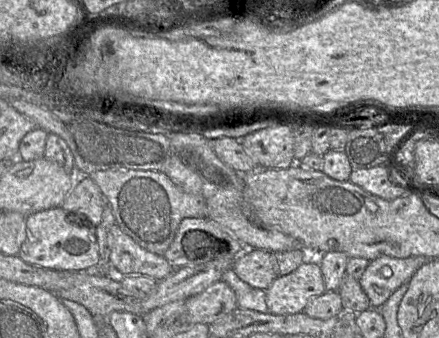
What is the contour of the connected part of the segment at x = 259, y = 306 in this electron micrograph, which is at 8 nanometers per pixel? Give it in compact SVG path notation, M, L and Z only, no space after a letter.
M233 267L227 269L221 278L234 291L238 308L255 310L261 313L269 313L266 304L266 291L254 288L239 279Z

